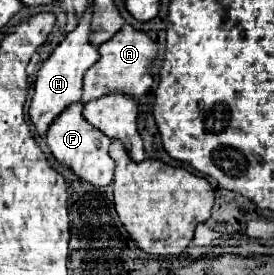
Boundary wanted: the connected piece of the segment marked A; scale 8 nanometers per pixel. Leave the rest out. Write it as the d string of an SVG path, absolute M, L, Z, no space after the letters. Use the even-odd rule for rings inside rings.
M125 24L111 40L99 46L99 52L101 52L99 62L95 62L95 66L91 66L83 78L83 100L85 102L95 100L111 90L123 90L135 98L139 98L141 94L149 90L153 82L151 64L157 56L157 42L151 40L143 30L135 30L131 24Z

